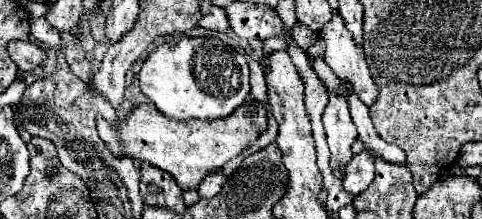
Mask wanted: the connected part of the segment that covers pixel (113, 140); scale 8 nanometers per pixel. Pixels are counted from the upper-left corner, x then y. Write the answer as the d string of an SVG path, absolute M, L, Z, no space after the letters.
M252 98L230 118L170 120L164 118L154 104L140 104L124 120L116 122L116 130L102 116L96 118L96 128L114 156L148 162L168 172L182 190L196 190L208 172L222 168L230 158L242 154L254 144L254 140L266 128L266 110L262 102L254 102Z

